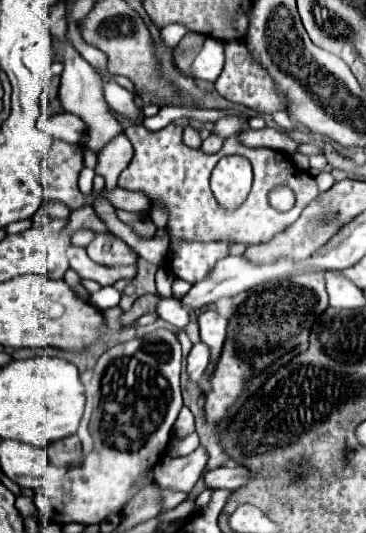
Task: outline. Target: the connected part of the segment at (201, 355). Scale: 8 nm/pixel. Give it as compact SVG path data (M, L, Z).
M195 343L189 357L187 357L189 381L199 383L207 365L209 365L209 347L205 347L205 343Z

